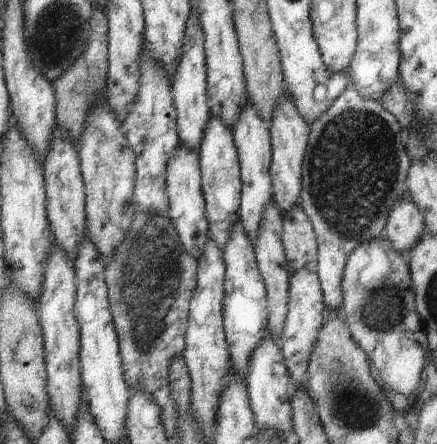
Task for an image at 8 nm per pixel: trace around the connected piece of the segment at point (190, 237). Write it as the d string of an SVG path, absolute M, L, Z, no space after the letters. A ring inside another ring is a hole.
M185 144L177 146L168 165L169 215L176 224L184 250L197 259L208 243L208 222L204 215L204 198L200 190L200 160L196 151Z

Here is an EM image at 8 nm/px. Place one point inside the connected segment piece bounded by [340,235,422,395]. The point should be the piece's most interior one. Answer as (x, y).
(374, 274)

